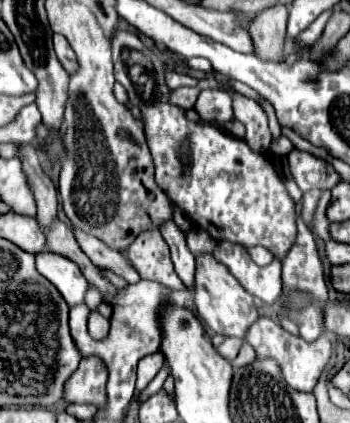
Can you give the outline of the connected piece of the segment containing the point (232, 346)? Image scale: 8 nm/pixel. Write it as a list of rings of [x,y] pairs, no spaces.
[[[227,337],[227,339],[217,347],[219,355],[221,355],[221,357],[225,357],[227,361],[233,361],[233,359],[237,357],[239,349],[241,349],[241,341],[239,341],[239,339],[235,339],[235,337]]]

